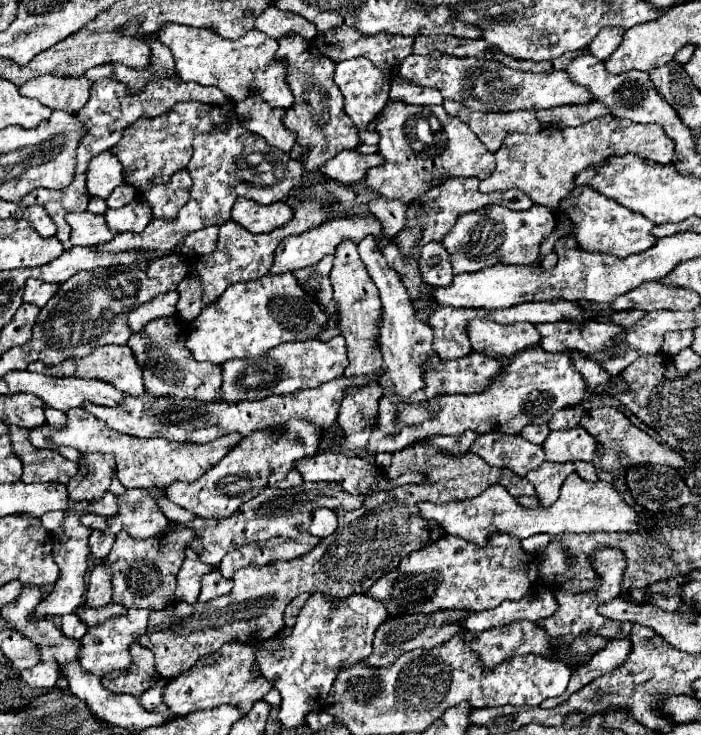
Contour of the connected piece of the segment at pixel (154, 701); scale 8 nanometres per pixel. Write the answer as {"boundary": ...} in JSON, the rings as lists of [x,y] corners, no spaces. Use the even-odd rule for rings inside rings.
{"boundary":[[[160,678],[152,688],[148,688],[148,692],[142,692],[142,694],[140,694],[140,703],[146,710],[150,710],[150,712],[158,712],[158,714],[168,710],[168,706],[162,702],[164,686],[166,686],[166,680]]]}

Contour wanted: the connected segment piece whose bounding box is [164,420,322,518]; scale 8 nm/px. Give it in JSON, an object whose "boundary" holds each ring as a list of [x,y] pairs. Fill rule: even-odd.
{"boundary":[[[290,420],[284,428],[288,430],[288,436],[278,436],[278,432],[256,432],[252,436],[246,436],[198,480],[170,484],[164,490],[166,496],[180,508],[200,518],[232,516],[232,512],[236,512],[236,508],[240,508],[244,500],[252,500],[252,496],[258,496],[268,486],[268,478],[272,472],[284,474],[292,470],[292,464],[300,460],[300,456],[312,456],[312,452],[318,452],[322,428],[308,424],[308,420]],[[296,436],[300,440],[296,440]]]}

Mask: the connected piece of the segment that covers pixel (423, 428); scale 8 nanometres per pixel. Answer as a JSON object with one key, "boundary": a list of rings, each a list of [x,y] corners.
{"boundary":[[[532,348],[522,354],[516,354],[512,364],[508,364],[498,376],[492,378],[492,384],[484,388],[482,392],[474,394],[438,394],[430,400],[422,400],[424,408],[428,408],[430,418],[416,426],[400,426],[396,434],[388,434],[382,430],[374,418],[372,422],[372,434],[366,444],[368,454],[378,452],[398,452],[418,440],[424,440],[428,436],[448,434],[448,436],[460,436],[466,430],[476,430],[480,434],[484,432],[504,432],[504,434],[518,434],[520,428],[526,424],[546,424],[550,416],[566,406],[578,404],[588,396],[584,388],[582,376],[576,372],[570,352],[556,352],[550,354],[542,348]]]}

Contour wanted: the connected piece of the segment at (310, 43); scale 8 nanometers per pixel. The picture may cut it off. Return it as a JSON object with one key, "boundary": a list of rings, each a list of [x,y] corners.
{"boundary":[[[282,36],[278,40],[280,48],[276,58],[284,58],[288,60],[288,84],[294,92],[294,104],[290,110],[286,110],[282,122],[288,130],[296,130],[298,138],[296,142],[300,146],[304,146],[308,150],[308,158],[304,160],[304,170],[308,174],[316,174],[322,180],[322,186],[334,196],[334,202],[342,208],[342,210],[350,210],[356,194],[350,186],[340,184],[336,180],[326,178],[320,172],[320,164],[324,164],[326,160],[334,158],[338,152],[346,150],[346,148],[358,148],[360,140],[358,140],[358,128],[352,124],[352,120],[348,118],[348,114],[344,112],[344,100],[340,90],[336,88],[334,80],[332,80],[332,72],[334,72],[334,62],[328,60],[318,46],[314,44],[314,40],[306,40],[302,36]]]}

